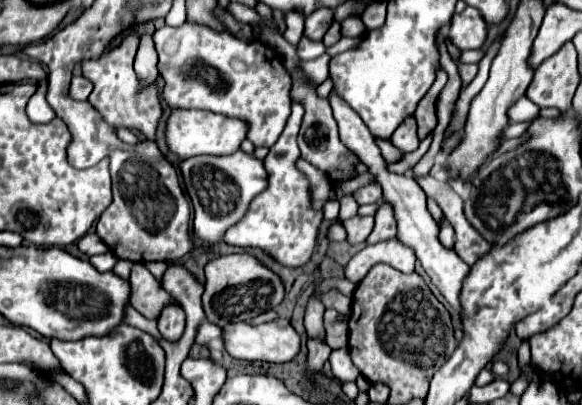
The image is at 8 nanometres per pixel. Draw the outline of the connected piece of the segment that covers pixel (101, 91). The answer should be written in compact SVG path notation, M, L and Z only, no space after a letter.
M130 33L120 45L114 45L112 49L106 49L106 53L100 59L90 59L82 61L82 75L92 81L94 91L90 93L88 101L98 109L104 121L110 121L116 127L126 127L126 129L138 129L144 133L148 139L154 139L158 119L162 115L160 109L160 97L156 85L150 85L140 91L138 77L134 73L134 55L138 49L138 37Z

